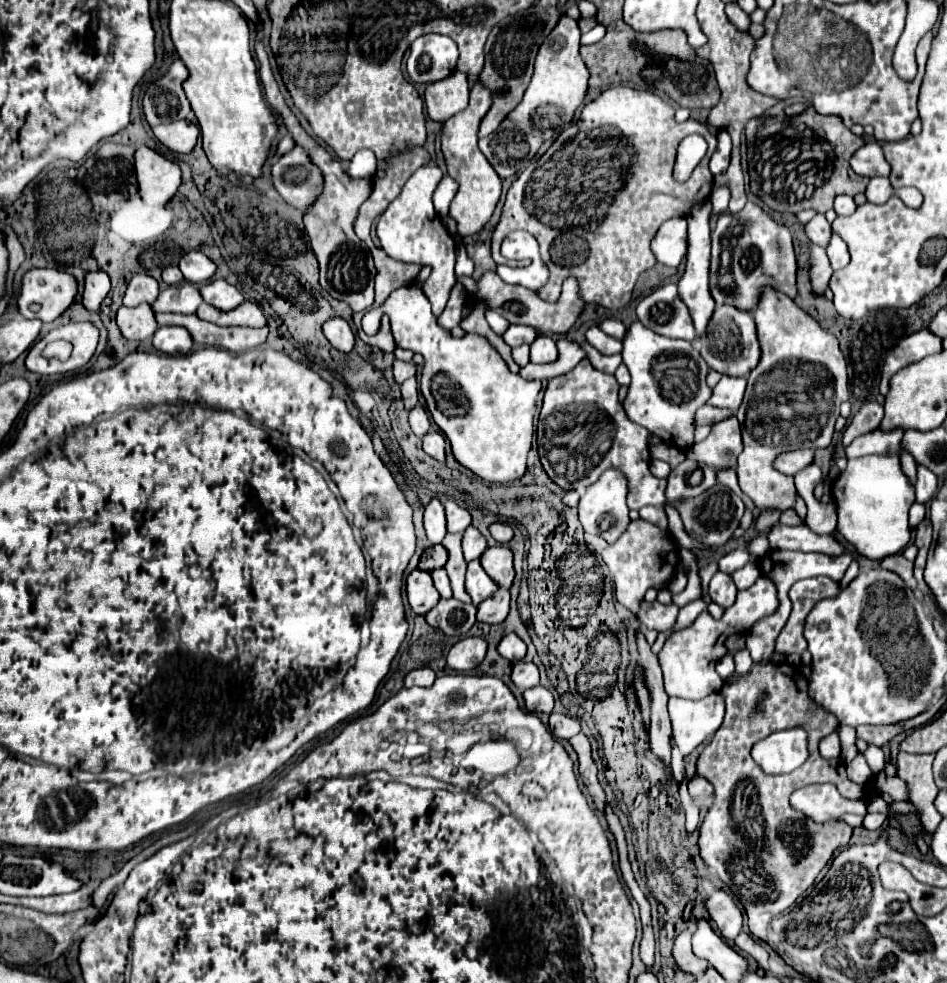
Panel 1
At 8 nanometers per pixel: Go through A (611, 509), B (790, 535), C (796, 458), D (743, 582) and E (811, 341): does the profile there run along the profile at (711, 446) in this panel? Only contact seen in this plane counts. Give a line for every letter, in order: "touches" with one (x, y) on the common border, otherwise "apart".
A: apart
B: apart
C: apart
D: apart
E: touches (741, 437)

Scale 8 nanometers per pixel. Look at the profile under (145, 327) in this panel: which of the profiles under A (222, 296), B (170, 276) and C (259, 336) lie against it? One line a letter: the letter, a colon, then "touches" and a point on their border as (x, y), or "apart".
A: apart
B: apart
C: touches (155, 320)

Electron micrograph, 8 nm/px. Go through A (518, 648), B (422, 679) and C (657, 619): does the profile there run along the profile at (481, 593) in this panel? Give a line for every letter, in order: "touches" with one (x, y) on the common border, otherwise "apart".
A: apart
B: apart
C: apart

